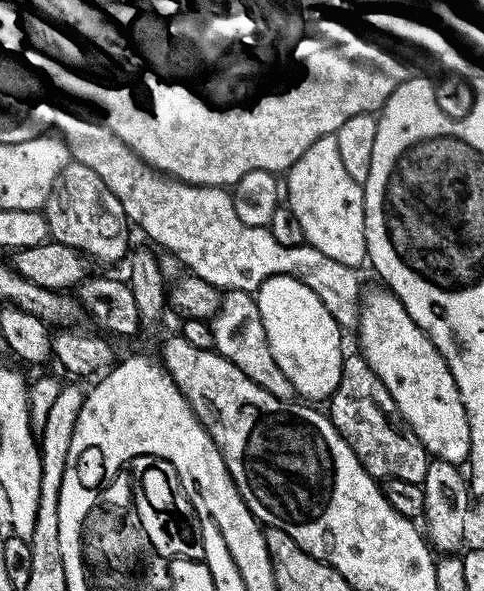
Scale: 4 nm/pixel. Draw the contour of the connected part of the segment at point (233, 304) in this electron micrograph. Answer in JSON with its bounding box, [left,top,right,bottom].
[209,291,291,394]

